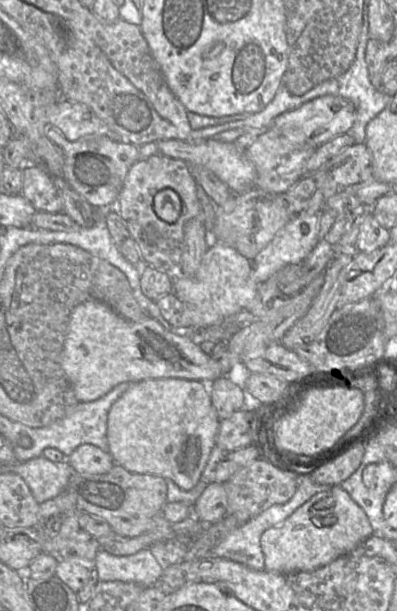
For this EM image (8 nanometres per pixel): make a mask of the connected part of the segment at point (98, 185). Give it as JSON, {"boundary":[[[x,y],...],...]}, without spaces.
{"boundary":[[[49,123],[44,128],[44,135],[63,152],[66,183],[93,207],[113,205],[118,200],[128,171],[140,159],[139,147],[127,141],[105,136],[86,136],[70,141]]]}

